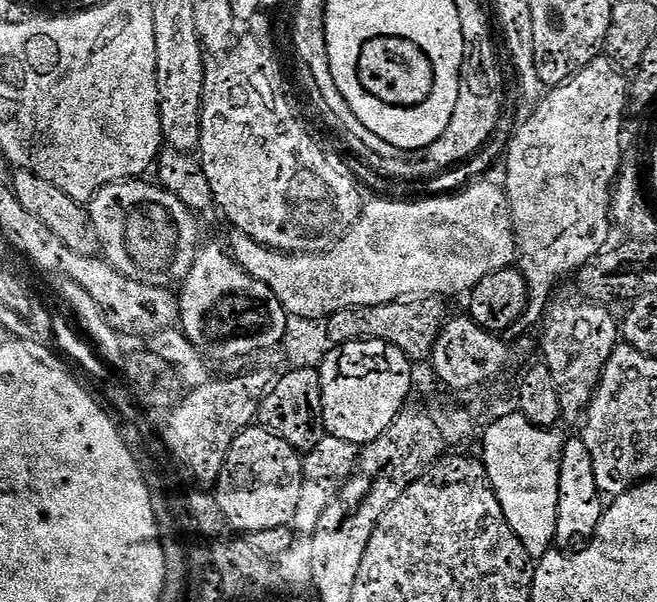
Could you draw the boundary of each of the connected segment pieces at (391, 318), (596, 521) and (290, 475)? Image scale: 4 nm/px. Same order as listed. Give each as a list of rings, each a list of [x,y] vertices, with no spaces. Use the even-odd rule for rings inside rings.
[[[425,296],[395,300],[382,306],[347,308],[345,312],[335,312],[326,320],[328,343],[339,346],[346,340],[381,340],[398,346],[398,350],[402,350],[402,354],[406,354],[413,362],[427,361],[431,357],[433,343],[446,319],[444,304],[445,301],[441,297]]]
[[[582,438],[565,439],[560,450],[555,543],[564,550],[587,544],[598,530],[605,507],[605,497],[598,490],[598,478],[594,478],[594,458],[590,458],[590,450],[586,450],[586,442]]]
[[[249,426],[234,438],[222,466],[222,474],[216,481],[214,495],[229,529],[237,528],[237,533],[247,534],[258,530],[286,528],[293,523],[298,507],[299,494],[303,482],[303,459],[301,453],[291,448],[282,438],[259,426]]]

